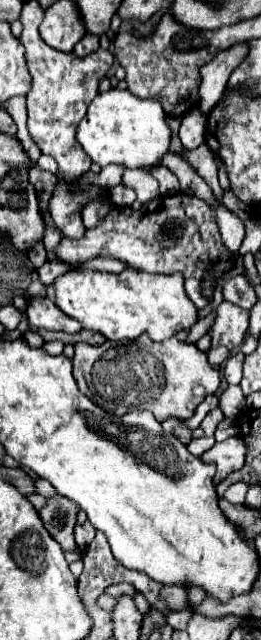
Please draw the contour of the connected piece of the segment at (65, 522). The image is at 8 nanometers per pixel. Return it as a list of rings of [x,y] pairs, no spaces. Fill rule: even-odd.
[[[48,498],[48,504],[38,512],[44,526],[56,538],[56,542],[62,546],[64,552],[74,552],[78,546],[74,542],[74,526],[76,526],[76,512],[78,506],[70,502],[68,498]]]

